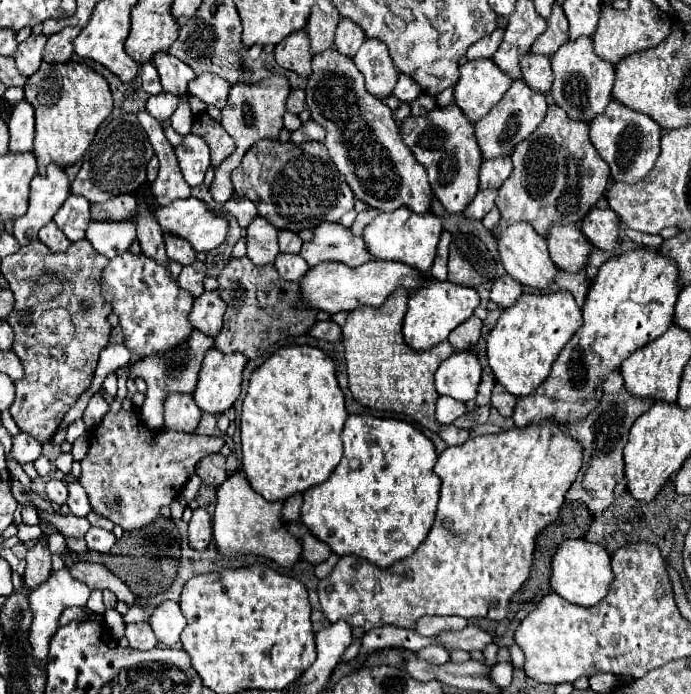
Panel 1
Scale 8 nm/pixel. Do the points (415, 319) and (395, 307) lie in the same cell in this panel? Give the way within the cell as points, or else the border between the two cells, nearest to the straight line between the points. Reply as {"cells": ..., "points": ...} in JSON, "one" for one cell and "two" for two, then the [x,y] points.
{"cells":"two","points":[[409,293],[408,309],[402,324],[405,343],[415,351],[424,351],[435,348],[443,341],[448,340]]}

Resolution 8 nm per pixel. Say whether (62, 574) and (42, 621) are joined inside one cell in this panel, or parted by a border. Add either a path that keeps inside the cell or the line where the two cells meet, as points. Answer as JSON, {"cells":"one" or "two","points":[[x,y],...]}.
{"cells":"one","points":[[59,594]]}

